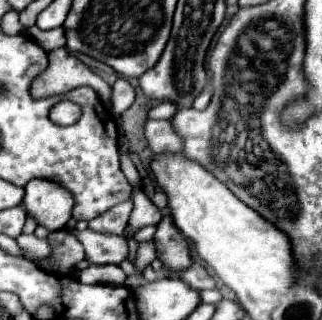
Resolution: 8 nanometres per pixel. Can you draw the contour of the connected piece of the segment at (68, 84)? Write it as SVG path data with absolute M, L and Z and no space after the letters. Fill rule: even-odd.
M59 47L49 51L49 67L35 79L31 95L35 99L43 99L81 85L93 87L105 103L111 103L111 87L77 57L73 57L65 47Z

